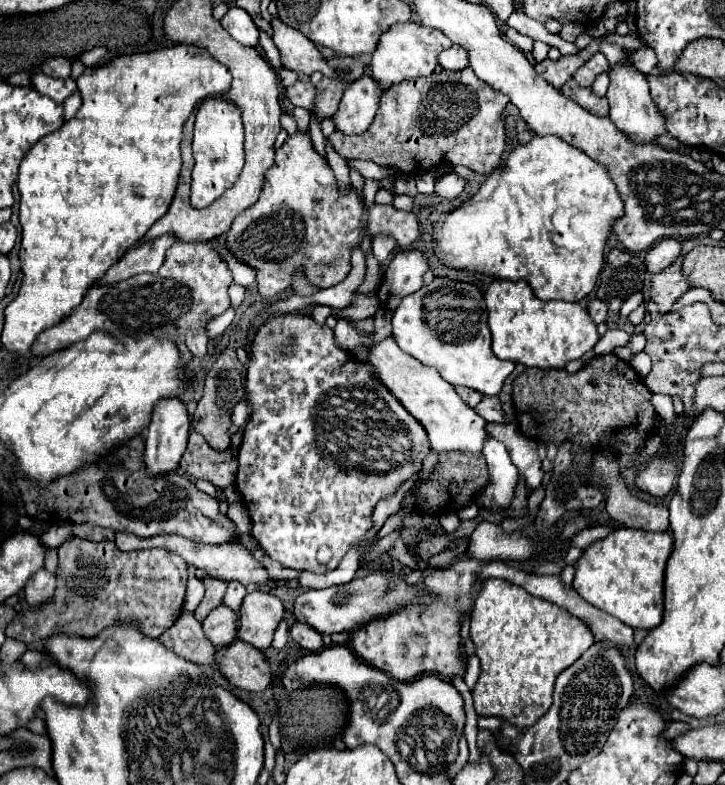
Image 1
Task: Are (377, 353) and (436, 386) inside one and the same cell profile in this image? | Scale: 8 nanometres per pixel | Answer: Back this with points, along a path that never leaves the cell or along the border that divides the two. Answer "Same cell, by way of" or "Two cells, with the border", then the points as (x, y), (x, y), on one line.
Same cell, by way of (421, 378)

